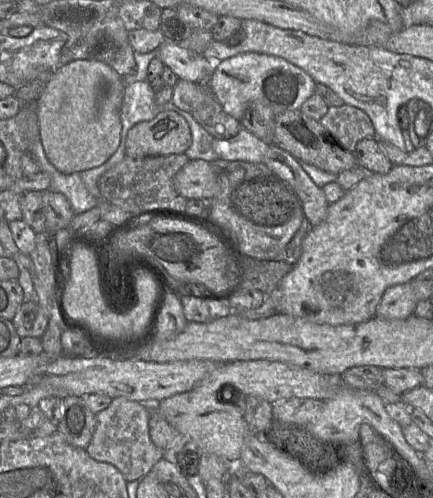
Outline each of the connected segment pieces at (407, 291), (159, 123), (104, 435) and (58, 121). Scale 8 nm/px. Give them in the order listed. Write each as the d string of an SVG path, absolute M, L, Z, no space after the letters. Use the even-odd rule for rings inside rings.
M410 282L387 288L376 308L375 316L382 319L406 319L413 315L417 303Z
M164 110L151 120L136 123L127 133L125 156L146 156L184 153L192 144L186 119L173 110Z
M123 398L112 399L109 406L96 415L96 428L91 442L85 449L96 461L116 467L127 482L139 481L153 466L166 457L149 435L150 405Z
M95 58L59 65L36 101L40 139L51 164L60 172L82 172L103 164L116 151L121 136L121 107L126 84L117 71Z

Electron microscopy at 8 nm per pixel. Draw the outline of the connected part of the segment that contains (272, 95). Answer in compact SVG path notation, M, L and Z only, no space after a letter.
M244 52L230 58L216 61L215 70L208 83L224 110L241 120L249 103L260 101L277 113L300 109L302 104L315 93L316 81L302 68L282 57Z

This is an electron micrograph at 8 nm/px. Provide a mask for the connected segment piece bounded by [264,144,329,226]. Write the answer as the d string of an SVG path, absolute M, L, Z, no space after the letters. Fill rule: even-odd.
M269 144L264 163L275 176L295 191L302 205L304 217L312 226L320 224L326 218L329 202L322 188L314 183L296 157L276 144Z

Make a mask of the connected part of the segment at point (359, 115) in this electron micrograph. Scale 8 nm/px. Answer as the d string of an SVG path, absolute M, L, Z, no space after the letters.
M347 104L329 107L320 123L344 150L351 153L355 151L356 144L360 140L376 137L375 129L367 114Z

